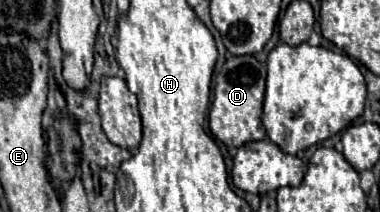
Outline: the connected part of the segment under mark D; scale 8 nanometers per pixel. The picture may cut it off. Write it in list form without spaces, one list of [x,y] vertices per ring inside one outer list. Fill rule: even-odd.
[[[254,55],[228,57],[222,65],[216,85],[214,101],[210,105],[208,125],[214,137],[218,137],[226,147],[240,147],[244,143],[264,139],[262,127],[262,101],[264,101],[264,83],[266,83],[266,65],[260,63]]]

